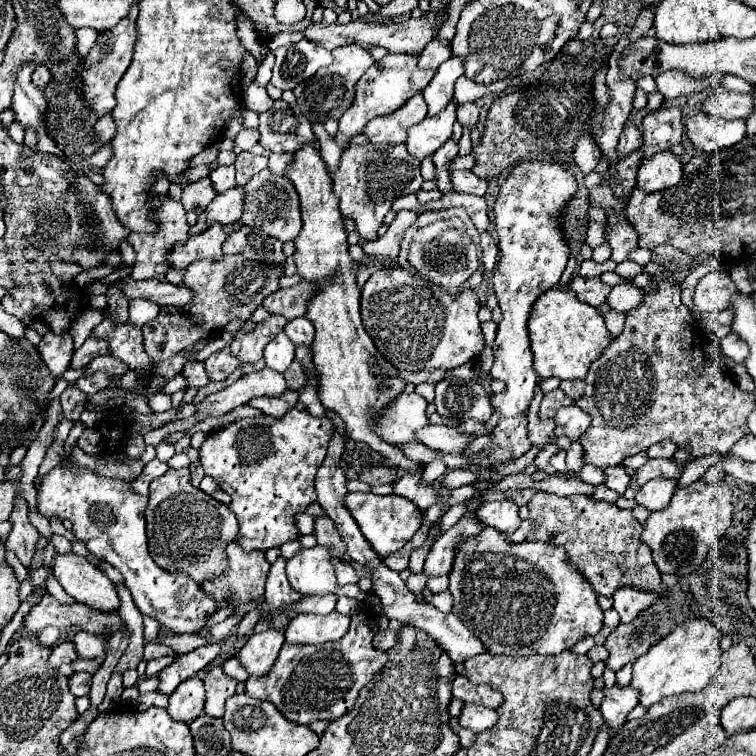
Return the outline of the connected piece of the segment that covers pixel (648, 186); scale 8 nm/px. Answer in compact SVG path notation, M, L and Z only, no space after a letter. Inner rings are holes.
M660 151L642 161L638 169L638 187L654 193L676 185L682 179L682 163L672 151Z

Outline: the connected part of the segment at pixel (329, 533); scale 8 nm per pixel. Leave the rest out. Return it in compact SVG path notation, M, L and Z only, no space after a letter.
M320 515L320 517L314 517L314 537L318 541L318 545L328 545L332 549L332 555L336 557L342 557L346 547L338 535L338 531L334 529L334 523L330 517Z

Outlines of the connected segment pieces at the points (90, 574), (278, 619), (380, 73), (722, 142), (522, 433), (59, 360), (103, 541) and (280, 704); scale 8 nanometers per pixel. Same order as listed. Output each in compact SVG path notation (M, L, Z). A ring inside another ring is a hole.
M74 551L64 555L56 553L52 571L64 591L78 603L100 611L114 611L120 607L114 583L86 557L80 557Z
M280 555L272 567L270 567L270 573L268 573L268 581L266 581L266 607L262 609L262 617L272 617L272 627L276 629L286 629L288 625L288 619L284 615L278 613L278 609L282 605L288 605L288 603L294 603L298 601L302 595L296 593L290 585L288 585L288 579L286 579L286 573L284 573L284 563L286 559Z
M388 53L384 59L376 61L366 73L364 77L358 81L356 85L356 99L352 103L352 107L340 117L340 127L338 127L338 135L334 137L336 145L346 149L350 145L350 139L358 133L362 133L364 125L378 117L378 115L388 115L388 113L394 113L396 109L400 109L400 105L404 105L414 93L420 93L428 83L430 79L434 77L436 71L428 69L428 71L422 71L416 67L418 63L418 57L412 57L412 55L394 55L394 53Z
M698 113L686 119L686 135L696 149L714 153L742 141L746 137L746 125L744 119L724 121L720 117Z
M532 161L518 165L506 183L500 187L500 195L494 205L494 221L498 231L500 261L494 271L494 291L502 309L502 321L494 341L494 365L490 375L506 383L506 391L492 395L490 403L500 411L500 421L492 435L496 447L476 455L474 467L490 469L494 463L522 457L530 447L528 439L528 405L534 399L538 375L532 367L532 349L528 337L528 319L536 299L552 289L570 257L570 249L558 229L558 213L564 203L576 193L576 177L570 169L564 169L556 161Z
M46 333L38 345L38 353L54 377L60 377L70 367L72 351L74 351L74 347L72 347L70 333L66 333L66 335Z
M68 461L68 465L64 467L54 467L40 485L40 493L38 493L38 509L42 515L46 517L60 517L60 519L70 519L74 525L74 535L86 545L86 549L102 561L108 561L110 565L114 565L122 577L124 577L124 585L130 589L136 607L144 613L154 617L164 629L176 631L176 633L198 633L206 619L216 611L216 603L212 601L212 597L208 597L200 585L196 585L190 577L182 575L182 573L166 573L164 569L160 569L150 553L148 553L148 545L146 545L146 519L144 519L144 509L148 505L148 497L140 495L132 489L130 481L124 479L112 479L112 477L104 477L94 469L86 469L86 467L78 467L72 461Z
M362 607L356 615L352 615L348 633L338 641L324 645L284 643L272 671L268 671L264 677L248 677L246 693L256 699L272 701L284 717L302 725L316 719L332 721L348 713L354 707L360 689L376 673L380 673L388 661L388 655L372 645L376 635L372 625L374 619L376 617L368 611L368 607Z

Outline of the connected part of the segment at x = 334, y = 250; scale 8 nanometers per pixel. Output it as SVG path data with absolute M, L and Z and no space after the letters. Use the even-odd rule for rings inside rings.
M304 145L294 153L294 159L288 163L284 177L288 177L300 197L302 209L302 231L296 237L294 261L300 277L318 283L318 291L308 305L306 317L314 323L316 337L312 341L312 357L318 369L320 379L320 401L326 409L340 415L346 425L346 433L354 441L366 443L370 449L378 451L384 459L384 465L404 471L406 475L398 477L392 487L400 497L410 499L422 513L444 497L438 493L440 483L422 483L422 465L408 459L402 449L386 443L376 435L376 419L382 409L386 409L406 387L406 381L398 377L398 369L378 353L374 341L362 327L360 319L360 287L356 285L356 261L348 255L346 231L340 219L338 197L332 191L332 179L322 161L320 149L314 145ZM324 277L334 277L332 283L326 283Z

